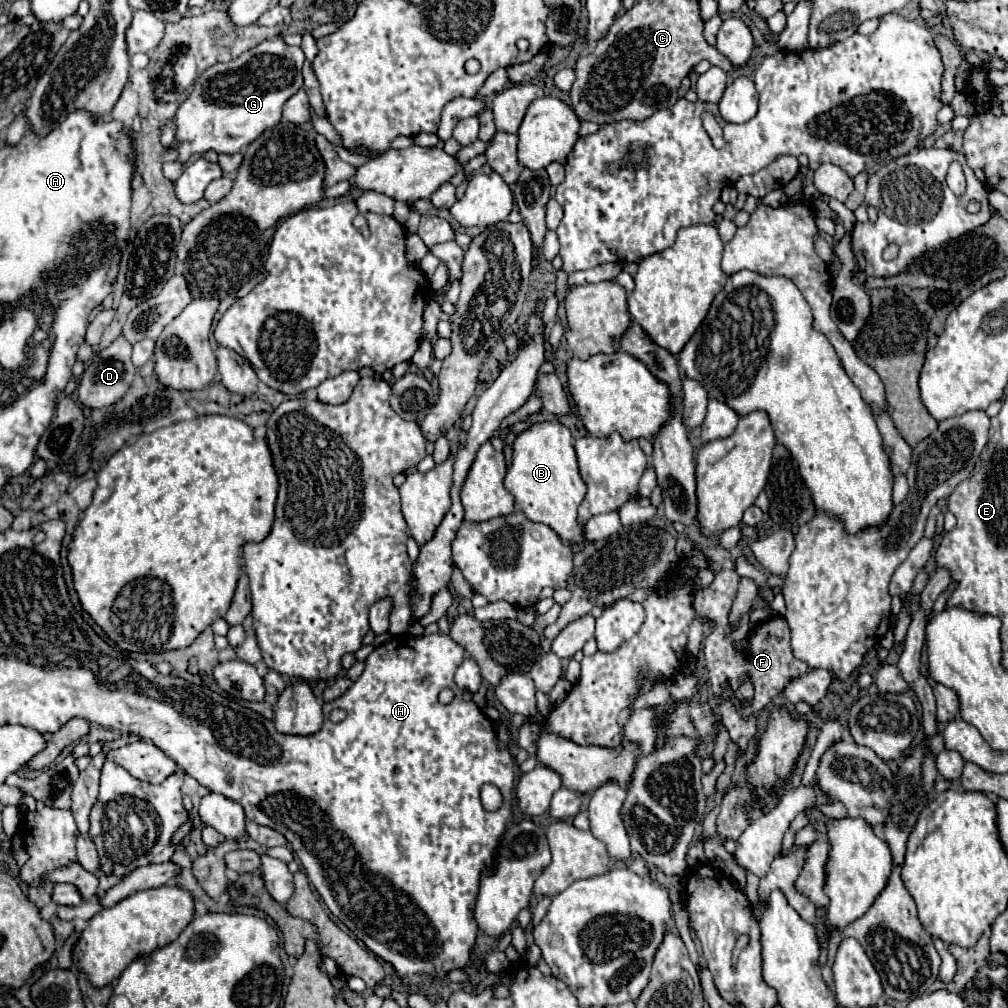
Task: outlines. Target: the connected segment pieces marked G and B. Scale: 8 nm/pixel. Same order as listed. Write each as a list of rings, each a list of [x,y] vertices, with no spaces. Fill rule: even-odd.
[[[276,38],[264,40],[230,62],[204,70],[174,116],[174,138],[178,146],[172,152],[176,154],[176,162],[186,162],[190,156],[202,156],[208,150],[216,154],[242,152],[264,128],[272,128],[272,124],[280,122],[284,100],[302,88],[302,64],[302,50]]]
[[[536,422],[516,436],[504,486],[516,498],[516,508],[520,508],[526,518],[548,524],[566,544],[582,542],[582,526],[578,524],[576,514],[586,496],[586,484],[578,474],[574,438],[564,424]]]

